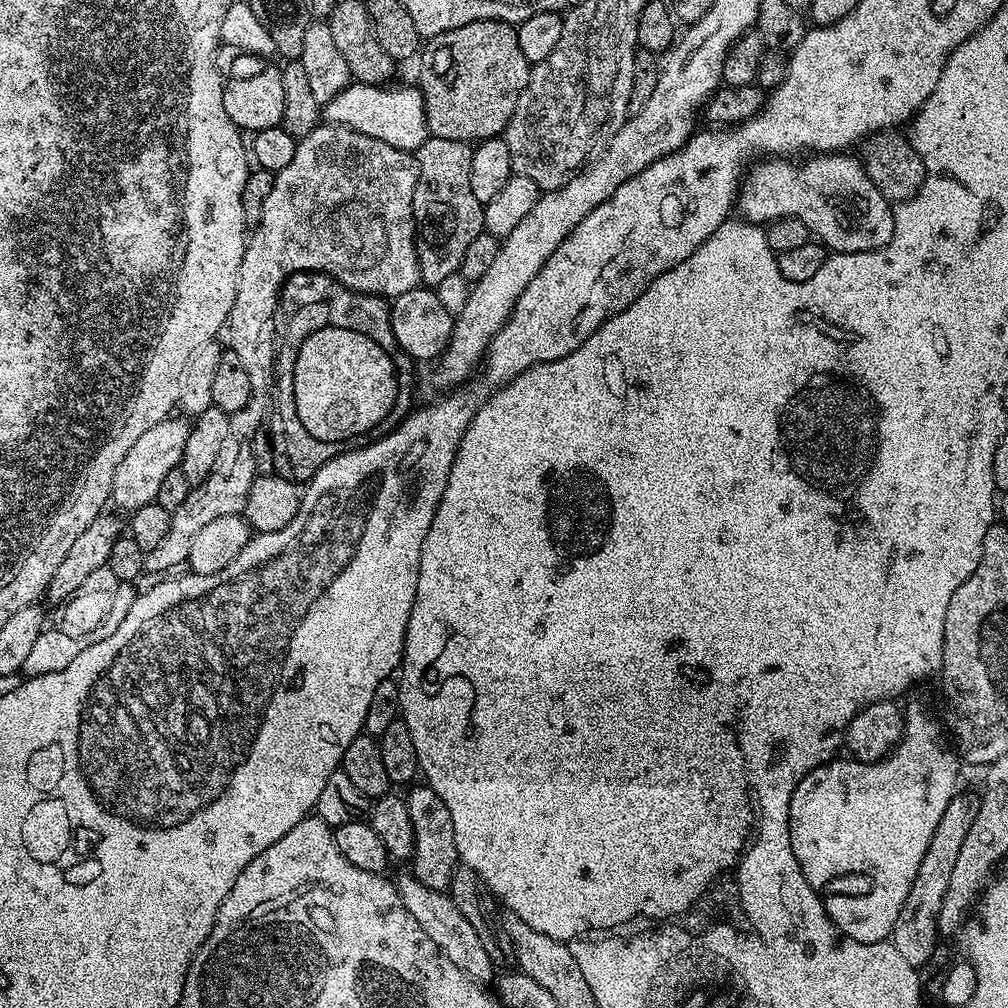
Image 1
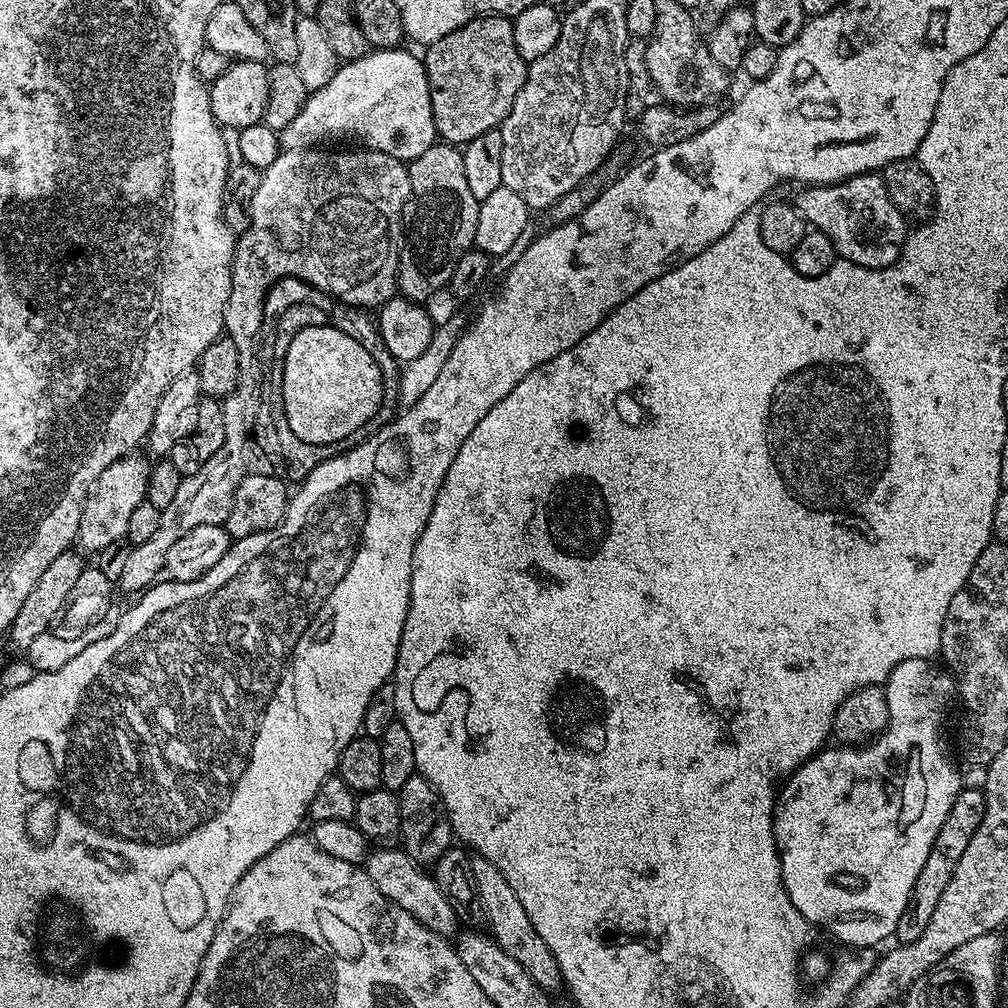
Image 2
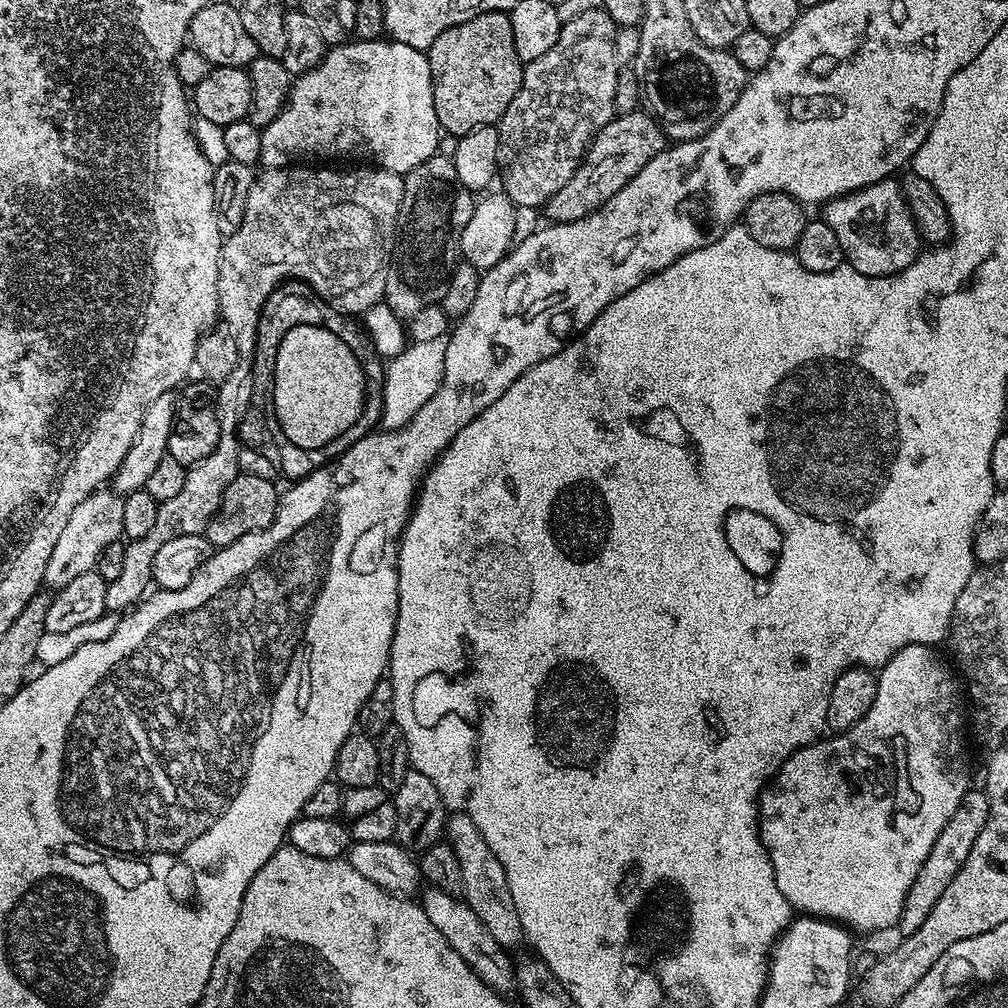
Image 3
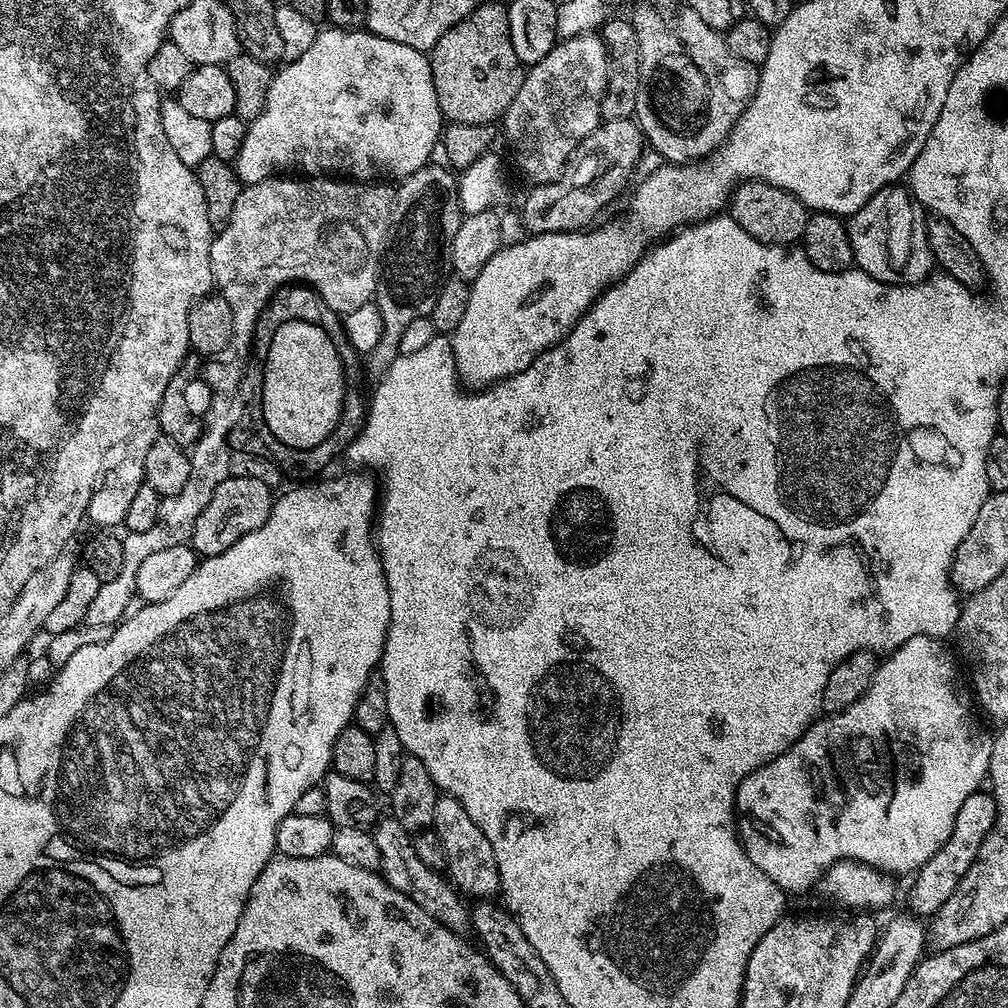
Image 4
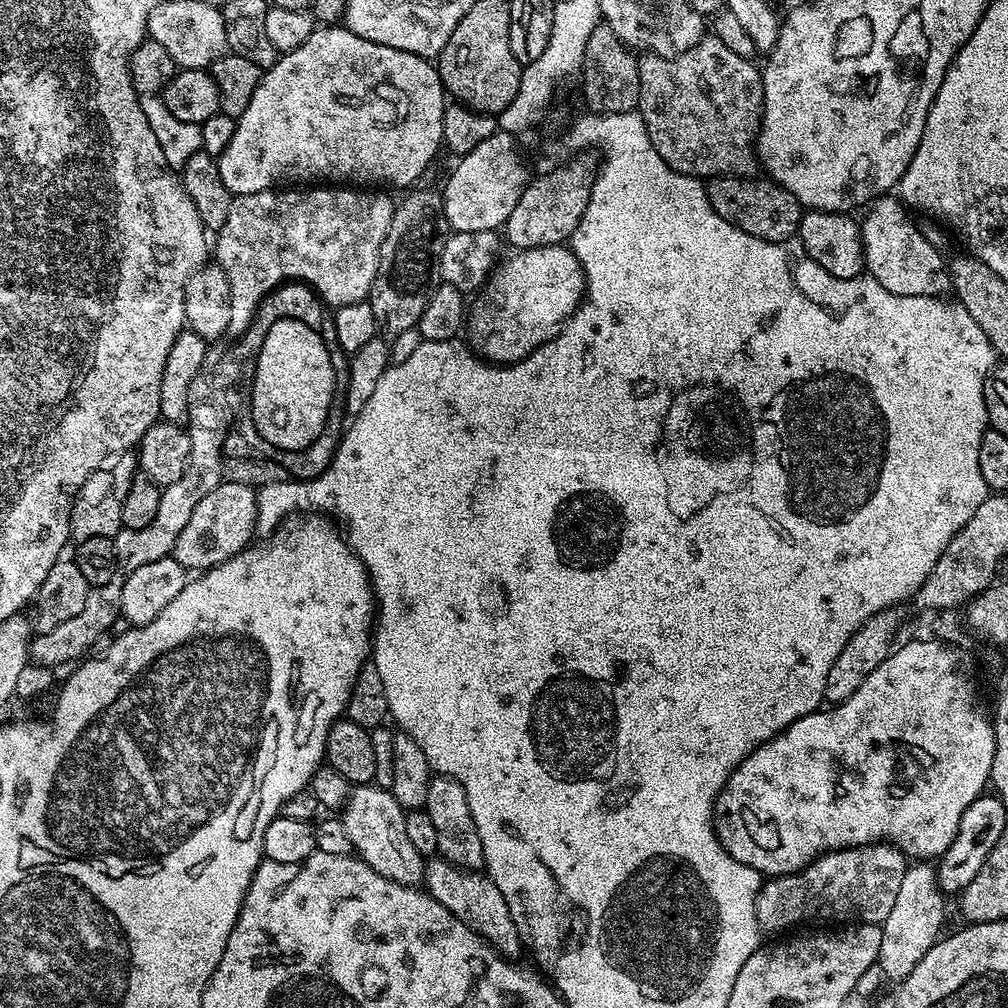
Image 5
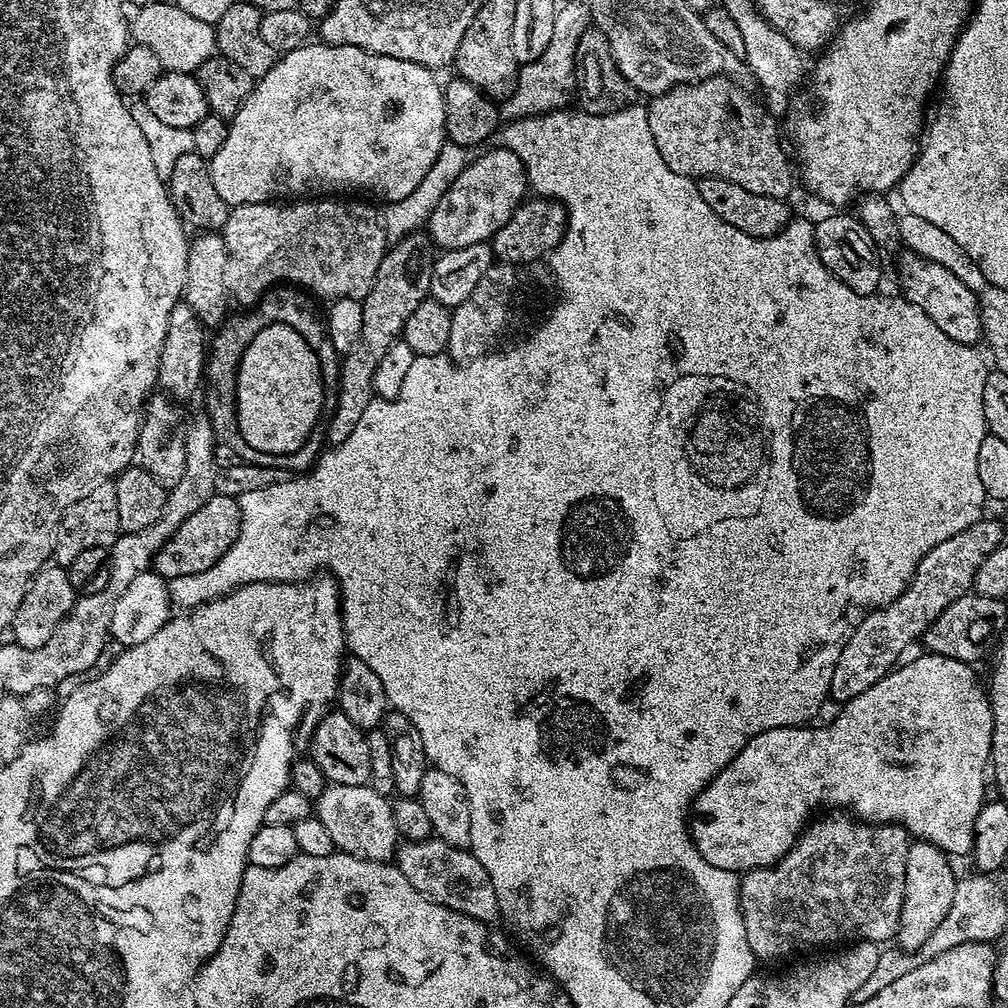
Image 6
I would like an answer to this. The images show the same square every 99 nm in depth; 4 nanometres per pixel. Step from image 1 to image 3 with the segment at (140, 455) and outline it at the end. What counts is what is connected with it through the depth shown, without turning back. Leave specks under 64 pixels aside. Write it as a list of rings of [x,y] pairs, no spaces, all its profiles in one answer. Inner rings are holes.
[[[97,490],[91,492],[78,506],[74,506],[74,514],[66,521],[62,534],[58,534],[58,542],[54,545],[54,554],[50,554],[50,562],[46,562],[44,584],[52,590],[65,588],[78,574],[86,574],[95,569],[98,558],[106,546],[117,543],[124,536],[122,530],[122,506],[124,496],[115,490]]]

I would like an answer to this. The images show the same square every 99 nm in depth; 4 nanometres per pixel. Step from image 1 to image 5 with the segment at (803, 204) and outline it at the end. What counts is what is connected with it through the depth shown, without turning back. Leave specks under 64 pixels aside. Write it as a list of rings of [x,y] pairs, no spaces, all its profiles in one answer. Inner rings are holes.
[[[892,198],[877,199],[860,224],[867,275],[895,296],[943,297],[943,292],[952,288],[949,265],[926,237],[919,238],[914,232],[908,221],[909,209],[899,199],[888,199]]]

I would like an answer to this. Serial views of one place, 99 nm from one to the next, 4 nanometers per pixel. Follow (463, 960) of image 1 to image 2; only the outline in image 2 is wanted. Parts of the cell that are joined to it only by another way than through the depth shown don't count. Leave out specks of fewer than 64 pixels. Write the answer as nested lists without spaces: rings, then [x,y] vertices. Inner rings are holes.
[[[380,846],[377,848],[380,848],[377,852],[376,849],[369,851],[362,864],[370,882],[374,882],[376,889],[387,900],[394,902],[402,910],[406,910],[406,914],[410,914],[418,922],[422,922],[422,926],[434,930],[439,936],[451,937],[457,931],[458,913],[456,907],[446,898],[446,894],[442,894],[442,890],[436,885],[435,879],[429,873],[427,876],[424,873],[427,871],[412,861],[399,847]]]

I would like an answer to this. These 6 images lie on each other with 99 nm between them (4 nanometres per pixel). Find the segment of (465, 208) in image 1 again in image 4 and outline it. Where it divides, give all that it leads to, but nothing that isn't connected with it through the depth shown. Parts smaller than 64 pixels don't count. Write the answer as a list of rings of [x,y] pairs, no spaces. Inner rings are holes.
[[[429,162],[414,174],[403,177],[399,181],[400,189],[397,187],[394,192],[392,214],[398,219],[390,236],[392,249],[382,260],[374,297],[382,314],[384,340],[367,352],[363,361],[363,371],[372,382],[379,381],[400,355],[406,326],[410,326],[414,318],[431,317],[434,302],[438,302],[438,294],[450,272],[448,249],[452,246],[454,234],[458,234],[462,219],[460,186],[457,173],[451,167],[436,163]]]

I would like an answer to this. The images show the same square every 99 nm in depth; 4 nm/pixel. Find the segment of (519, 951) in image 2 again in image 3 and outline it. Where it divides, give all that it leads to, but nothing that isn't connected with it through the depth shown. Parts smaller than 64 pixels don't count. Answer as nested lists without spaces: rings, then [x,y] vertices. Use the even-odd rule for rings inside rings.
[[[452,812],[447,817],[446,840],[451,844],[454,854],[458,854],[464,903],[470,906],[470,910],[474,910],[474,914],[478,914],[478,918],[482,918],[482,926],[486,926],[486,930],[494,934],[494,938],[504,949],[512,950],[519,940],[525,939],[525,934],[518,918],[518,910],[514,906],[514,898],[510,894],[510,886],[506,882],[506,870],[502,862],[498,862],[494,850],[490,850],[486,838],[482,838],[478,826],[470,822],[465,812]]]

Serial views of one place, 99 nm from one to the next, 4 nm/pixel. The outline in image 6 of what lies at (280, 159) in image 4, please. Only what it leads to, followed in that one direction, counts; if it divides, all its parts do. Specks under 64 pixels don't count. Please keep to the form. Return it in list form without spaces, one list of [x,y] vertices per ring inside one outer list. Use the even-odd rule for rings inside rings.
[[[305,42],[300,48],[283,53],[276,64],[266,75],[255,81],[253,90],[246,102],[232,117],[226,142],[222,142],[222,150],[214,154],[210,161],[214,190],[222,194],[229,206],[238,204],[267,204],[281,198],[312,198],[317,194],[328,194],[331,188],[365,188],[372,196],[380,200],[395,202],[406,198],[406,194],[414,194],[418,182],[426,178],[426,170],[434,166],[434,158],[442,151],[446,143],[444,131],[444,93],[441,81],[436,81],[433,69],[423,68],[420,64],[406,62],[402,58],[390,58],[382,54],[367,52],[364,48],[349,44],[326,44],[323,42]]]

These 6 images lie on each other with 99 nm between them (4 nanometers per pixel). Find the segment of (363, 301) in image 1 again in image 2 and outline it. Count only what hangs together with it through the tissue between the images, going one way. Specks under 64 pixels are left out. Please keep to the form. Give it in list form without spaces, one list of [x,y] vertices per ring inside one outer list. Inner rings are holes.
[[[283,276],[278,283],[268,289],[268,296],[264,299],[264,317],[260,323],[258,337],[258,368],[265,377],[274,377],[277,373],[278,367],[283,362],[283,354],[288,349],[288,343],[297,333],[297,327],[311,323],[338,326],[342,334],[350,334],[354,342],[362,342],[362,346],[369,354],[380,356],[380,360],[388,360],[391,356],[382,342],[380,328],[365,309],[339,303],[324,292],[320,292],[314,285],[298,279],[297,276]]]

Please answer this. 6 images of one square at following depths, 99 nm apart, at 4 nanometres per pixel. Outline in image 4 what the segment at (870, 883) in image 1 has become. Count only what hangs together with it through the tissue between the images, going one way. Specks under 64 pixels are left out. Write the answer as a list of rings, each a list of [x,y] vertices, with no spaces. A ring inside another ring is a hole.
[[[915,636],[915,637],[914,637],[914,638],[910,638],[910,639],[909,639],[909,640],[908,640],[908,641],[907,641],[907,642],[905,642],[905,644],[903,644],[903,645],[902,645],[902,647],[901,647],[901,648],[897,648],[897,649],[896,649],[896,651],[895,651],[895,652],[893,652],[893,653],[891,653],[891,655],[889,655],[889,656],[888,656],[888,657],[887,657],[887,659],[885,659],[885,660],[888,660],[888,661],[886,661],[886,662],[885,662],[885,664],[884,664],[884,661],[883,661],[883,663],[881,663],[881,664],[880,664],[880,665],[879,665],[879,667],[877,667],[877,669],[876,669],[876,673],[875,673],[875,674],[874,674],[874,678],[873,678],[873,679],[872,679],[872,681],[871,681],[871,682],[870,682],[870,686],[869,686],[869,687],[868,687],[868,688],[867,688],[867,689],[866,689],[866,690],[865,690],[865,692],[864,692],[864,693],[863,693],[863,694],[862,694],[862,698],[858,698],[858,702],[854,702],[854,703],[853,703],[853,704],[851,704],[851,706],[849,706],[849,708],[847,708],[847,709],[846,709],[846,710],[842,710],[842,711],[841,711],[841,712],[833,712],[833,713],[831,713],[831,714],[828,714],[828,715],[825,715],[825,716],[824,716],[824,717],[823,717],[823,718],[817,718],[817,720],[815,720],[815,721],[814,721],[814,722],[813,722],[813,723],[812,723],[812,724],[811,724],[811,726],[809,726],[809,728],[807,728],[807,730],[805,730],[805,731],[804,731],[804,733],[803,733],[803,734],[801,734],[801,735],[800,735],[800,736],[799,736],[799,738],[797,738],[797,739],[796,739],[796,741],[795,741],[795,742],[793,742],[793,743],[792,743],[792,745],[791,745],[791,746],[789,746],[789,748],[788,748],[788,749],[787,749],[787,750],[785,750],[785,752],[783,752],[783,753],[782,753],[782,754],[778,754],[778,755],[777,755],[777,756],[775,756],[775,758],[773,758],[773,760],[771,760],[771,761],[770,761],[770,762],[766,762],[766,763],[765,763],[765,764],[763,764],[763,765],[762,765],[762,766],[761,766],[761,767],[760,767],[760,768],[759,768],[759,769],[758,769],[758,770],[754,770],[754,771],[753,771],[753,772],[751,772],[751,773],[750,773],[750,774],[746,774],[746,778],[742,778],[742,782],[741,782],[741,783],[740,783],[740,785],[738,785],[738,787],[736,787],[736,826],[735,826],[735,829],[736,829],[736,831],[737,831],[737,833],[738,833],[738,835],[739,835],[739,838],[740,838],[740,844],[741,844],[741,846],[742,846],[742,847],[744,847],[744,849],[745,849],[745,850],[746,850],[746,854],[747,854],[747,855],[748,855],[748,857],[749,857],[749,858],[750,858],[750,862],[754,862],[754,866],[758,866],[758,870],[762,870],[762,874],[766,874],[766,878],[770,878],[770,882],[774,882],[774,883],[775,883],[775,884],[777,884],[777,885],[778,885],[778,887],[779,887],[779,888],[780,888],[780,891],[781,891],[781,892],[783,892],[783,893],[785,893],[785,894],[791,894],[791,892],[804,892],[804,891],[806,891],[806,890],[807,890],[807,888],[808,888],[808,887],[810,887],[810,886],[811,886],[811,884],[812,884],[812,887],[813,887],[813,885],[815,885],[815,884],[816,884],[816,883],[817,883],[817,881],[819,881],[819,879],[820,879],[820,877],[821,877],[821,876],[823,876],[823,875],[824,875],[824,871],[826,871],[826,870],[827,870],[827,869],[828,869],[828,868],[829,868],[829,867],[830,867],[830,866],[834,866],[834,865],[835,865],[835,864],[836,864],[836,863],[838,863],[838,861],[840,861],[840,860],[856,860],[856,861],[857,861],[857,862],[858,862],[858,863],[859,863],[859,864],[869,864],[869,865],[870,865],[870,867],[871,867],[871,868],[878,868],[878,869],[880,869],[880,871],[882,871],[882,872],[886,872],[886,873],[889,873],[889,874],[897,874],[897,873],[896,873],[896,872],[908,872],[908,874],[912,874],[912,873],[915,873],[915,871],[916,871],[916,869],[917,869],[917,868],[921,868],[921,867],[922,867],[922,866],[923,866],[923,864],[925,864],[925,863],[926,863],[926,862],[930,862],[930,858],[934,858],[934,854],[938,854],[938,850],[939,850],[939,849],[940,849],[940,847],[942,847],[942,845],[944,845],[944,843],[945,843],[945,842],[946,842],[946,838],[950,838],[950,830],[954,830],[954,818],[958,818],[958,809],[959,809],[959,808],[960,808],[960,807],[961,807],[961,806],[962,806],[962,802],[966,802],[966,798],[970,798],[970,794],[974,794],[974,793],[975,793],[975,792],[978,792],[978,791],[981,791],[981,788],[982,788],[982,785],[983,785],[983,784],[980,784],[980,783],[982,783],[982,782],[983,782],[983,783],[985,783],[985,780],[986,780],[986,777],[987,777],[987,775],[988,775],[988,767],[989,767],[989,766],[990,766],[990,754],[991,754],[991,753],[992,753],[992,741],[993,741],[993,739],[994,739],[994,736],[993,736],[993,733],[992,733],[992,732],[991,732],[991,731],[990,731],[990,732],[989,732],[989,733],[988,733],[988,732],[983,732],[983,730],[982,730],[982,729],[980,729],[980,724],[979,724],[979,722],[978,722],[978,721],[976,721],[976,716],[977,716],[977,717],[978,717],[978,712],[977,712],[977,709],[976,709],[976,708],[975,708],[975,707],[974,707],[974,696],[973,696],[973,693],[972,693],[972,692],[971,692],[971,691],[970,691],[970,688],[969,688],[969,685],[968,685],[968,684],[967,684],[967,683],[966,683],[966,680],[965,680],[965,677],[964,677],[964,676],[963,676],[963,675],[962,675],[962,672],[961,672],[961,676],[962,676],[962,677],[960,677],[960,672],[959,672],[959,670],[958,670],[958,669],[956,669],[956,664],[957,664],[957,661],[956,661],[956,660],[955,660],[955,659],[954,659],[954,656],[953,656],[953,660],[954,660],[954,661],[952,661],[952,656],[951,656],[951,654],[950,654],[950,653],[948,653],[948,652],[947,652],[947,650],[946,650],[946,649],[944,649],[944,648],[943,648],[943,646],[942,646],[942,645],[940,645],[940,644],[943,644],[943,643],[941,643],[941,641],[940,641],[940,640],[939,640],[939,639],[937,639],[937,637],[935,637],[935,636]]]

